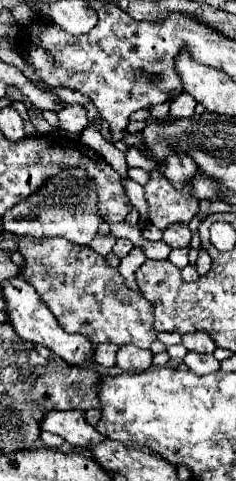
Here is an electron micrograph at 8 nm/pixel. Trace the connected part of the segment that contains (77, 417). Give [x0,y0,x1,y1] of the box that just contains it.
[41,410,107,448]

